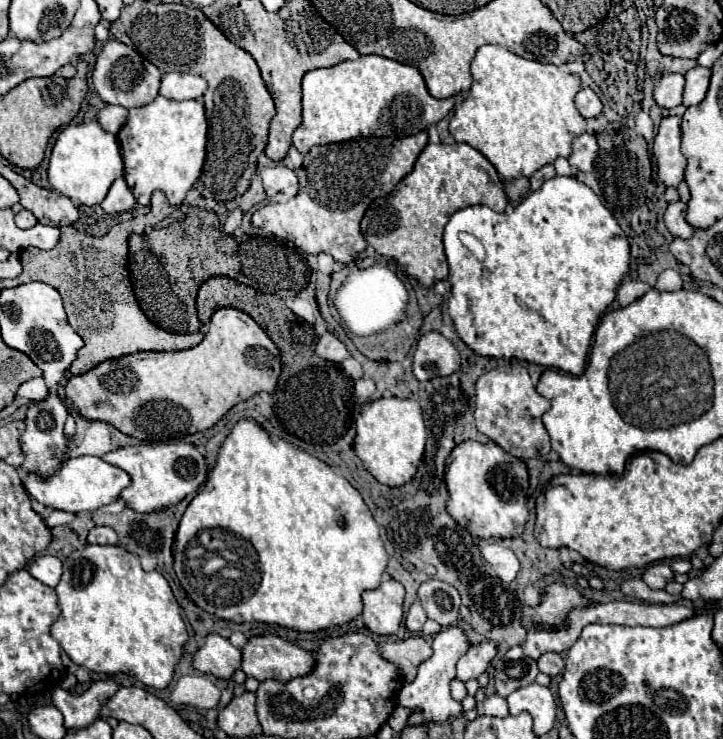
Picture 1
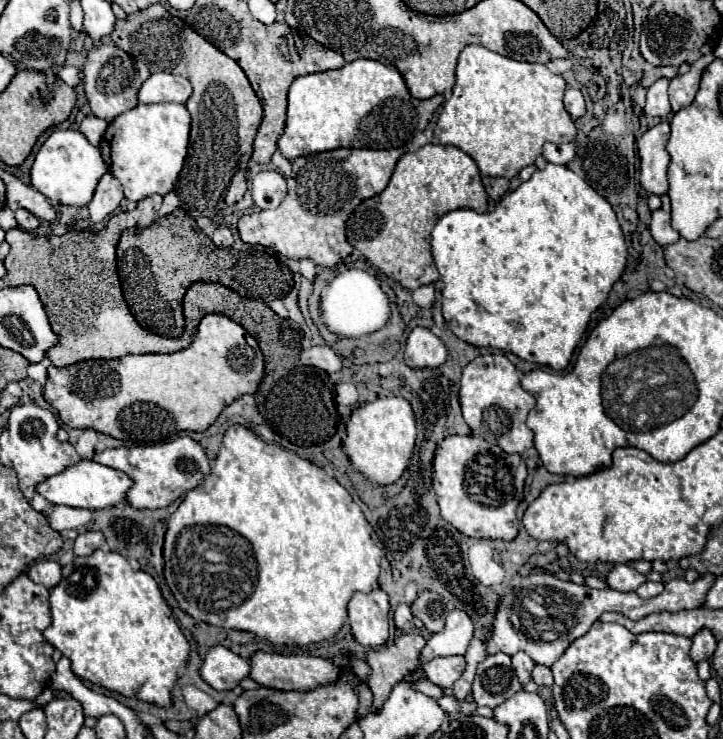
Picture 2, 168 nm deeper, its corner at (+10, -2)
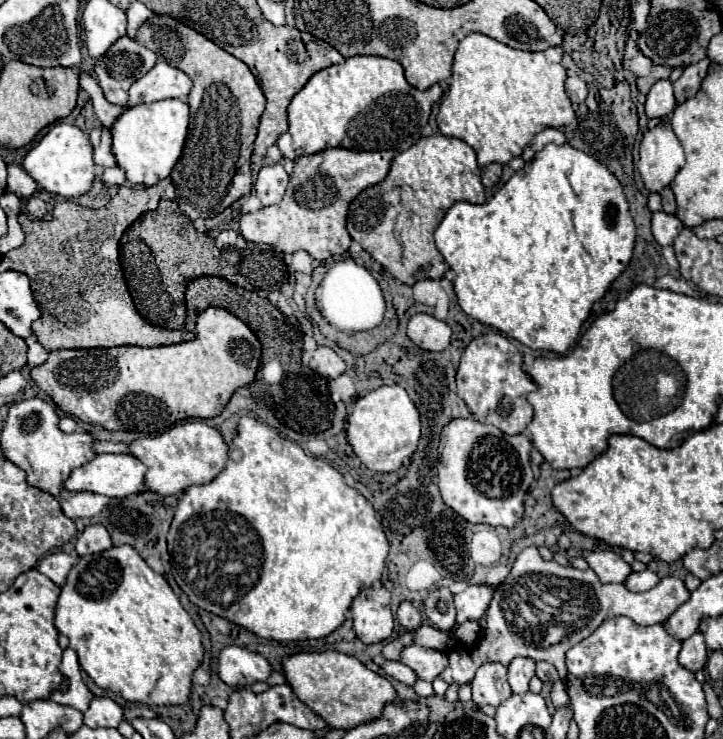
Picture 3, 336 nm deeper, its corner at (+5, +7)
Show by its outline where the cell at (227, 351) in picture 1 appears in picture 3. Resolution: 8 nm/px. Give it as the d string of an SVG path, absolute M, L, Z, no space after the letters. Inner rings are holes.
M208 307L198 315L196 321L196 337L188 343L168 345L168 347L112 347L112 349L62 349L52 351L48 359L30 369L30 377L34 383L46 391L54 403L62 407L68 415L82 419L84 423L98 423L108 431L138 431L138 433L162 433L170 429L176 421L184 421L188 417L194 419L210 419L222 413L228 399L238 387L244 387L254 381L258 361L260 361L260 341L242 323L238 317L220 307ZM122 401L122 421L92 421L102 419L104 413L112 413Z

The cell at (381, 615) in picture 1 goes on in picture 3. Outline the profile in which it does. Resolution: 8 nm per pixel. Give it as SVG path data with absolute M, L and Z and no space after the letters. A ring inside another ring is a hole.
M382 585L360 591L350 611L356 637L362 643L380 643L392 635L394 617L390 611L390 593Z

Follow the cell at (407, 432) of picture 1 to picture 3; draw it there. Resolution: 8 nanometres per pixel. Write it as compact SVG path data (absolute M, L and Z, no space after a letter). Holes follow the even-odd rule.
M400 385L378 387L354 401L354 407L348 415L348 443L352 445L358 459L372 471L390 473L404 465L406 459L418 447L420 439L420 417L418 409Z

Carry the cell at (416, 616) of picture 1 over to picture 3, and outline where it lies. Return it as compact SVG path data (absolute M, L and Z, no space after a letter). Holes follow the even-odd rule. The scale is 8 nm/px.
M408 601L400 603L396 617L398 617L400 625L402 625L402 627L406 627L408 631L414 631L414 629L418 629L418 627L422 625L422 617L420 617L418 609L414 609L414 605L412 605L412 603L408 603Z

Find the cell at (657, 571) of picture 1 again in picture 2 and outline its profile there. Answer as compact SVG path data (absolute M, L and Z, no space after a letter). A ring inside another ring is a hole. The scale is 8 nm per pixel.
M627 564L613 566L613 570L607 576L609 588L619 590L619 592L635 592L645 582L647 582L647 576L639 574L635 568L631 568Z

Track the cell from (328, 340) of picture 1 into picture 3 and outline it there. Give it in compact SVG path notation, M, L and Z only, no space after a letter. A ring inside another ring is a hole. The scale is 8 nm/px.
M318 347L316 351L302 353L302 363L326 379L336 379L346 371L346 363L330 347Z

